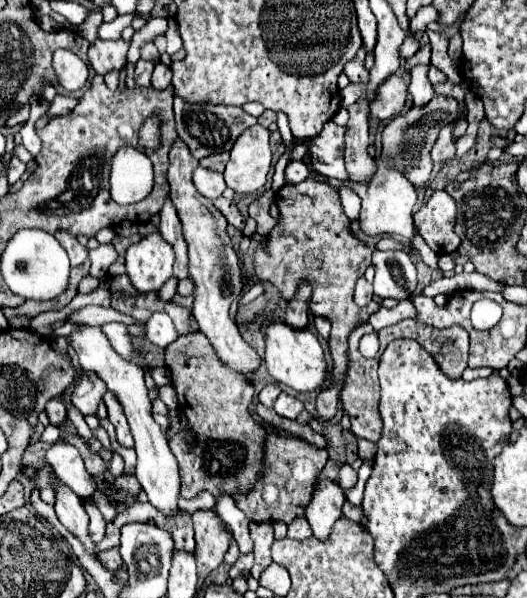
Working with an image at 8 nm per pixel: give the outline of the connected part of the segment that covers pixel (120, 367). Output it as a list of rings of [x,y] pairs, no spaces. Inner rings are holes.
[[[82,327],[70,335],[72,345],[80,357],[80,365],[84,371],[94,371],[98,377],[106,383],[108,391],[116,395],[120,405],[124,407],[124,413],[128,417],[128,425],[136,443],[138,453],[138,465],[136,465],[136,479],[142,485],[142,489],[148,495],[148,501],[162,509],[164,513],[172,513],[178,509],[176,501],[180,497],[180,475],[178,475],[178,463],[168,447],[166,433],[160,429],[160,425],[152,419],[152,401],[148,397],[148,389],[144,385],[144,369],[138,367],[132,361],[122,359],[110,345],[108,337],[102,333],[100,327]]]

